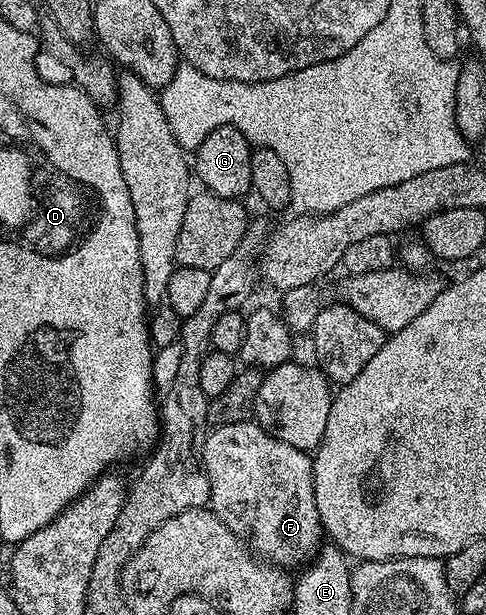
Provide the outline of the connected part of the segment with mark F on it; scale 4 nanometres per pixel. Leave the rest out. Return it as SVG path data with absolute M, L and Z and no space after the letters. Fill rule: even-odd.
M250 420L214 426L203 438L201 460L209 479L211 512L233 531L233 535L249 542L250 548L262 560L280 567L302 566L319 552L325 534L317 513L310 452L281 443L281 439L270 437L260 425Z

